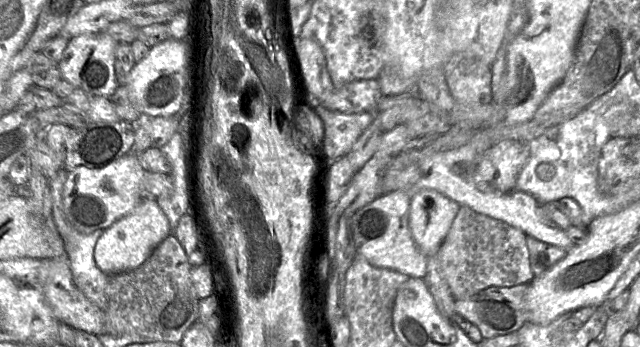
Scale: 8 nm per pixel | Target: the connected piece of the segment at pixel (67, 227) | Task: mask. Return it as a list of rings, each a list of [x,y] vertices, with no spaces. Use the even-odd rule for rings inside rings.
[[[60,168],[54,178],[48,181],[50,194],[51,194],[51,213],[50,216],[53,220],[57,232],[60,234],[64,242],[65,254],[70,265],[72,278],[75,286],[98,308],[106,311],[107,302],[104,294],[104,288],[107,282],[107,277],[95,263],[94,248],[104,233],[104,230],[95,230],[90,234],[83,234],[72,227],[65,219],[62,208],[62,191],[63,185],[66,181],[68,172],[64,168]]]

